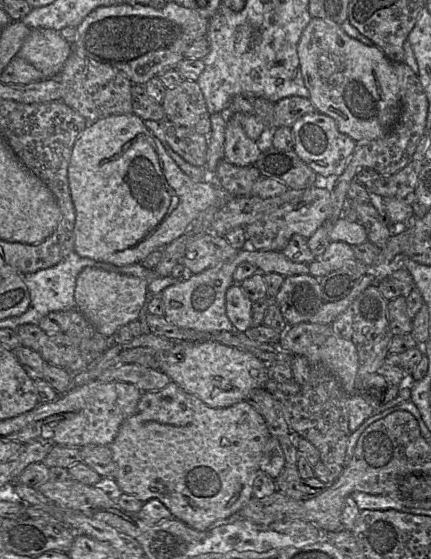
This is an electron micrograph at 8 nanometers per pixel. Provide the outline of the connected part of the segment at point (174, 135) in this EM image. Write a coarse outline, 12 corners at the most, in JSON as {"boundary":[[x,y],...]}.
{"boundary":[[166,118],[169,145],[194,166],[206,166],[207,136]]}

